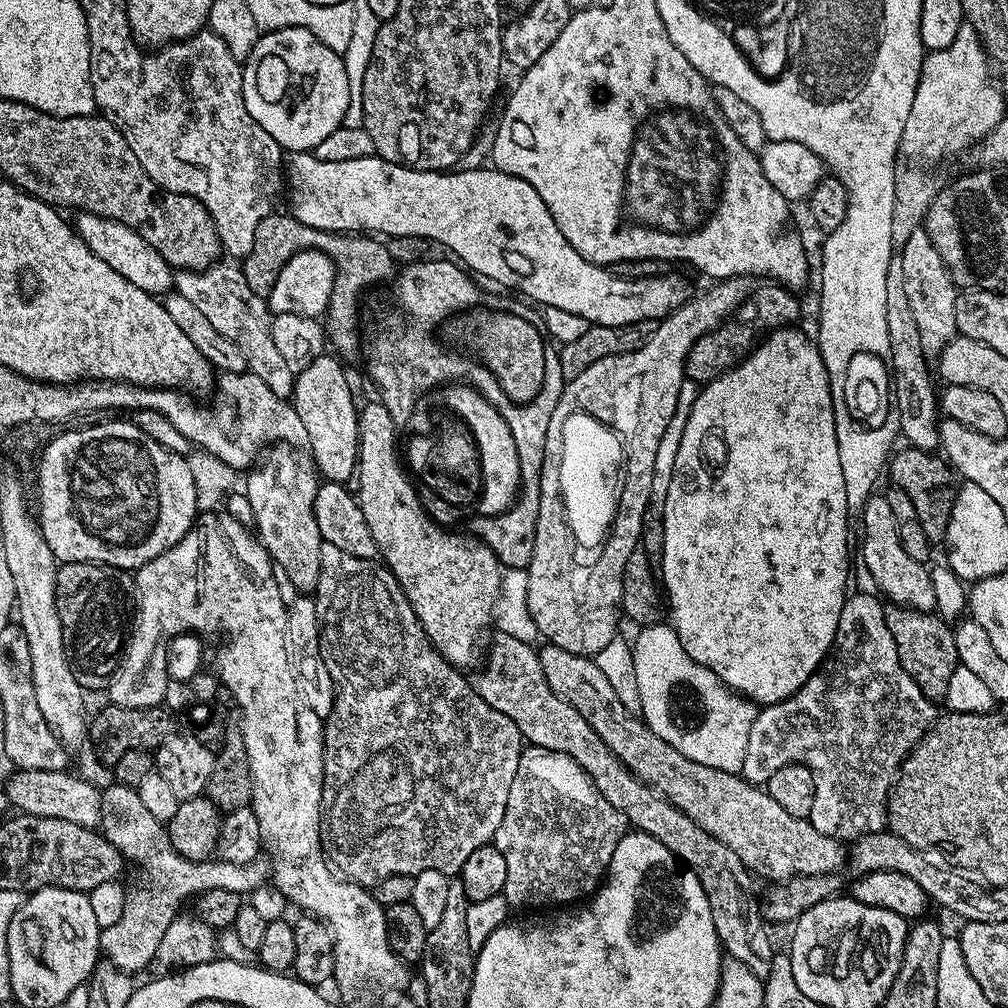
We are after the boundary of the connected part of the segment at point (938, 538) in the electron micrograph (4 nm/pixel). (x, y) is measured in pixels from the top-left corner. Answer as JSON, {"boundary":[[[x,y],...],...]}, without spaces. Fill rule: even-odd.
{"boundary":[[[904,446],[901,452],[896,450],[891,453],[886,472],[887,475],[892,475],[891,483],[897,488],[906,490],[910,502],[914,502],[914,511],[918,514],[918,522],[922,522],[926,530],[928,541],[933,546],[939,545],[948,529],[952,502],[956,498],[956,488],[954,483],[952,484],[953,469],[939,455],[924,452],[921,448]]]}

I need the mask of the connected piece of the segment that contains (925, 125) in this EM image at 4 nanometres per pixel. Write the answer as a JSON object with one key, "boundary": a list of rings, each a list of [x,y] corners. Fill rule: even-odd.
{"boundary":[[[965,24],[958,30],[958,35],[950,46],[940,51],[928,52],[925,55],[922,70],[919,74],[918,90],[915,91],[913,105],[910,106],[909,117],[906,118],[905,129],[902,130],[899,155],[904,157],[916,168],[904,167],[897,173],[895,182],[893,245],[903,247],[906,239],[914,230],[923,225],[928,208],[935,196],[935,189],[928,180],[928,172],[922,168],[932,162],[938,162],[952,154],[964,151],[970,144],[975,145],[988,136],[990,130],[1005,119],[1006,106],[1002,94],[1003,87],[995,80],[991,61],[985,47],[980,43],[979,36],[971,25]]]}

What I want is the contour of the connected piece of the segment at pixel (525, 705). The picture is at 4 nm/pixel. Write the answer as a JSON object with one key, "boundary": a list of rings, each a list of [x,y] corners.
{"boundary":[[[497,631],[495,635],[496,637],[492,640],[492,668],[481,667],[476,680],[474,676],[476,693],[490,706],[494,706],[498,714],[506,714],[506,718],[510,718],[510,722],[518,726],[521,737],[529,745],[561,752],[574,758],[574,762],[582,766],[582,770],[592,779],[592,784],[606,798],[606,802],[610,802],[614,810],[623,814],[635,831],[645,832],[648,836],[658,838],[658,842],[662,842],[666,850],[674,853],[676,859],[702,882],[702,890],[706,890],[706,898],[714,914],[714,930],[720,939],[721,949],[729,957],[738,959],[751,973],[756,974],[758,979],[764,981],[770,974],[774,949],[772,949],[772,940],[768,937],[769,925],[765,921],[761,901],[752,893],[753,873],[745,868],[742,858],[738,858],[738,854],[734,854],[734,850],[730,850],[726,842],[718,842],[714,834],[706,834],[706,830],[702,830],[702,826],[698,826],[694,818],[686,818],[682,810],[674,807],[667,798],[655,792],[648,784],[642,783],[625,764],[621,763],[610,748],[602,742],[602,738],[594,734],[590,722],[586,722],[586,718],[582,718],[582,714],[578,714],[578,710],[574,710],[570,702],[562,702],[562,698],[558,698],[558,694],[550,690],[550,682],[546,682],[546,676],[542,674],[540,657],[533,645],[518,642],[518,638],[510,638],[510,634],[505,632]]]}

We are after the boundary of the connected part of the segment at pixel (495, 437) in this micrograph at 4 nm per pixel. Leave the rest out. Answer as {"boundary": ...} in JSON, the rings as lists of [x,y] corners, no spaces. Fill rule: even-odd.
{"boundary":[[[453,383],[444,390],[445,406],[458,417],[460,423],[470,429],[478,446],[478,454],[482,462],[482,486],[478,497],[479,515],[497,516],[509,511],[521,491],[517,447],[514,446],[510,426],[486,397],[467,383]]]}

